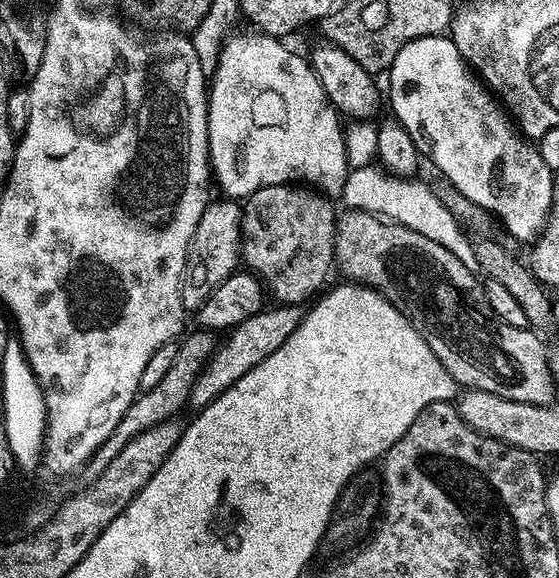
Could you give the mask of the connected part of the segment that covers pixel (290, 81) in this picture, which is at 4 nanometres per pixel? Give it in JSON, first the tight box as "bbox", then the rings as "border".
{"bbox":[206,33,348,201],"border":[[[265,33],[227,38],[221,45],[218,68],[208,83],[206,128],[210,169],[222,186],[221,194],[235,201],[245,200],[262,187],[309,185],[327,197],[341,196],[348,166],[344,123],[331,105],[309,62],[285,47],[281,38]]]}

